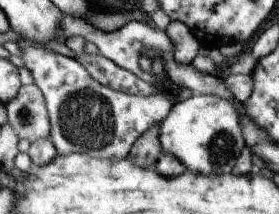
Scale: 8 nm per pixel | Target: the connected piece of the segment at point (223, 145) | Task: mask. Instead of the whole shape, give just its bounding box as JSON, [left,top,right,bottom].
[158,95,245,175]

